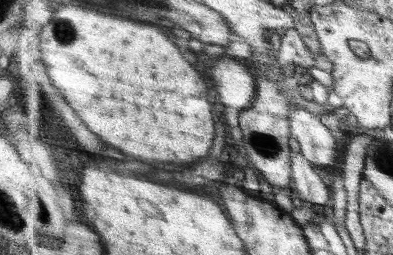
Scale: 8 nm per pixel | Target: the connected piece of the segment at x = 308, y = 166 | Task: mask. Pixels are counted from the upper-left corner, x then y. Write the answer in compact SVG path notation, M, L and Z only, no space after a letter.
M303 152L293 153L293 179L296 191L305 202L318 207L331 204L333 198L330 187L324 183L322 175L318 175L316 167Z

